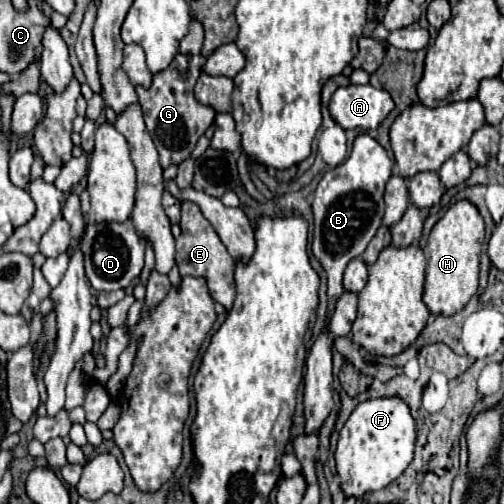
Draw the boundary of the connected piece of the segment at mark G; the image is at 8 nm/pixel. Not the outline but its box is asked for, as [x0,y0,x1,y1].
[137,54,215,168]

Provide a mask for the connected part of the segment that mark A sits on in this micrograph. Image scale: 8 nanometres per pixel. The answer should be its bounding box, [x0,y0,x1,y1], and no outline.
[329,84,393,130]

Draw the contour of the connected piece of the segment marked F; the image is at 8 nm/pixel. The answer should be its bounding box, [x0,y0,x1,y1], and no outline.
[335,396,415,498]

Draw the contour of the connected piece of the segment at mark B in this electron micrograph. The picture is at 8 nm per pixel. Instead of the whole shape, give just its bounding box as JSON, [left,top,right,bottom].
[313,134,393,318]

